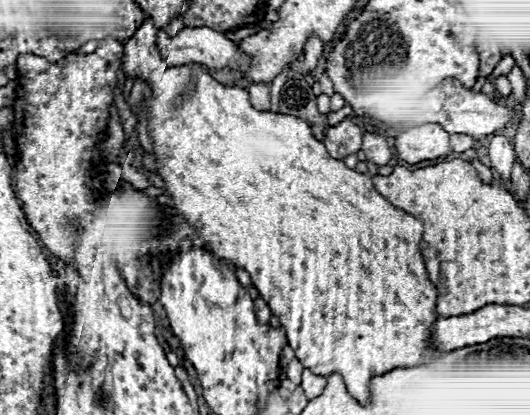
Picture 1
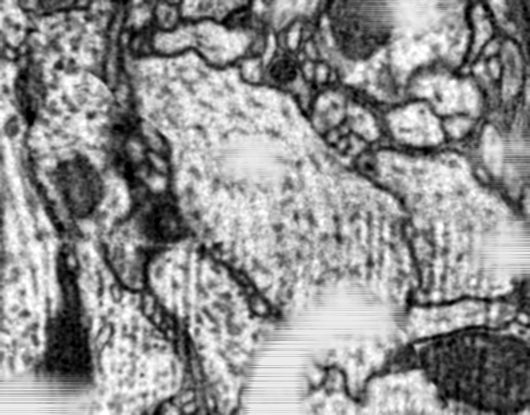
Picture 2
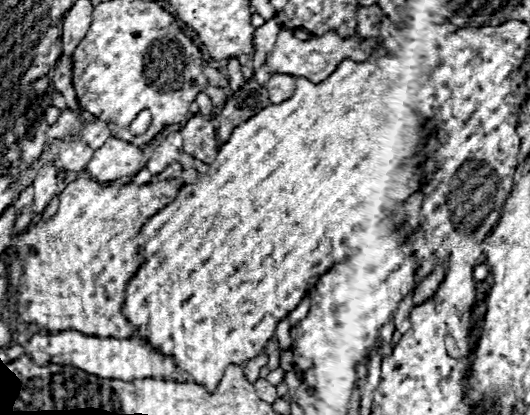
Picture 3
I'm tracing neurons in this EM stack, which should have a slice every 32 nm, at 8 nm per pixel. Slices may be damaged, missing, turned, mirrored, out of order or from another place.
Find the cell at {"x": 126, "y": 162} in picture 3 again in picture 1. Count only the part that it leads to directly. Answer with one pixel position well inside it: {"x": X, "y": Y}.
{"x": 423, "y": 143}

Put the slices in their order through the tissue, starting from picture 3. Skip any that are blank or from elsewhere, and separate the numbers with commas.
3, 2, 1

